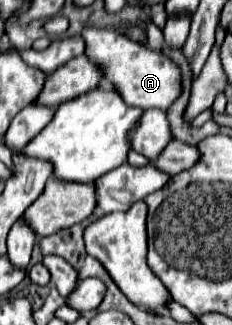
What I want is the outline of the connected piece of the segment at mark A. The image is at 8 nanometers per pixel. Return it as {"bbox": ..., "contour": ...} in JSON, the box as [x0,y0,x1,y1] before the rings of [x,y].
{"bbox":[83,27,181,111],"contour":[[[85,27],[83,39],[87,41],[85,55],[103,73],[101,87],[115,89],[127,105],[139,107],[139,109],[157,107],[157,109],[165,111],[167,105],[171,105],[171,101],[175,101],[175,97],[179,97],[181,73],[179,73],[177,65],[163,53],[151,51],[149,47],[131,41],[129,37],[123,37],[121,33],[117,33],[113,29],[107,31],[107,29],[97,29],[97,27]]]}

